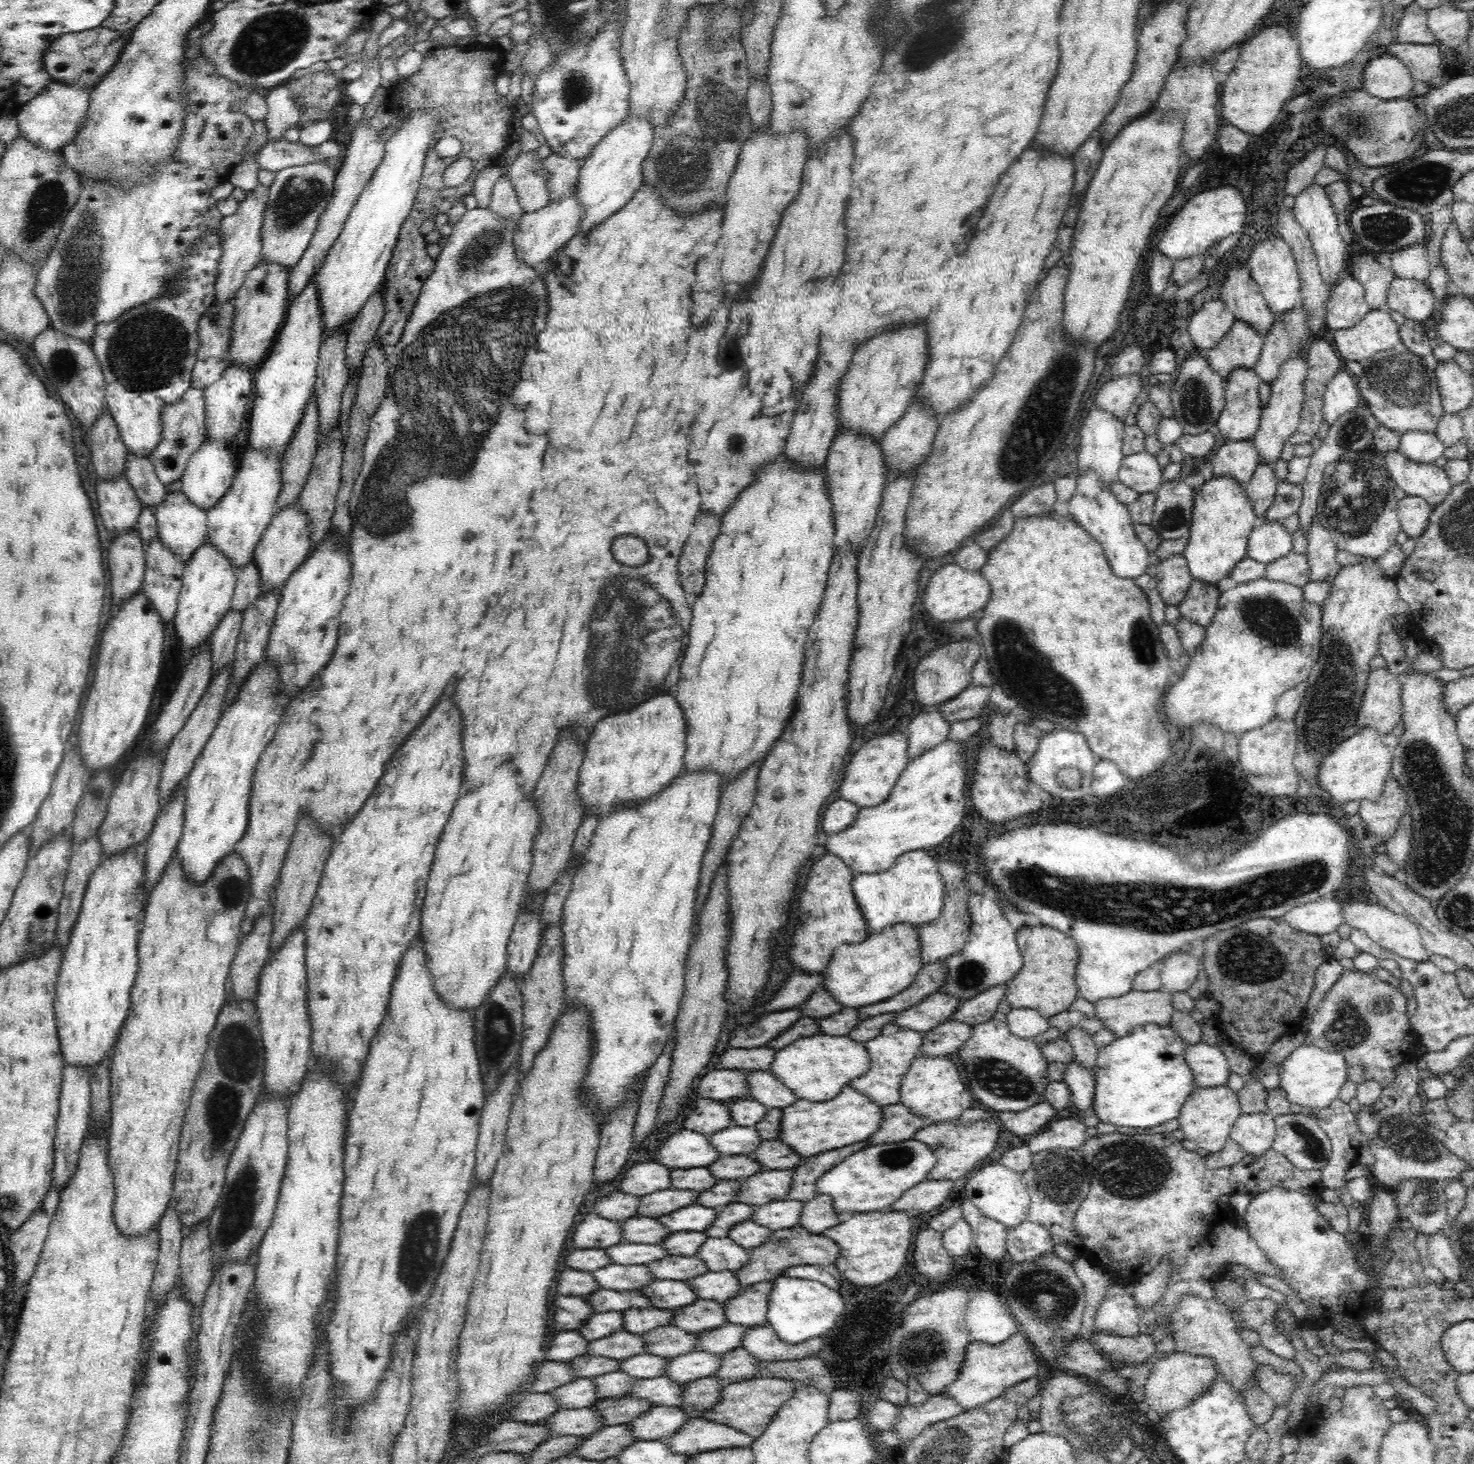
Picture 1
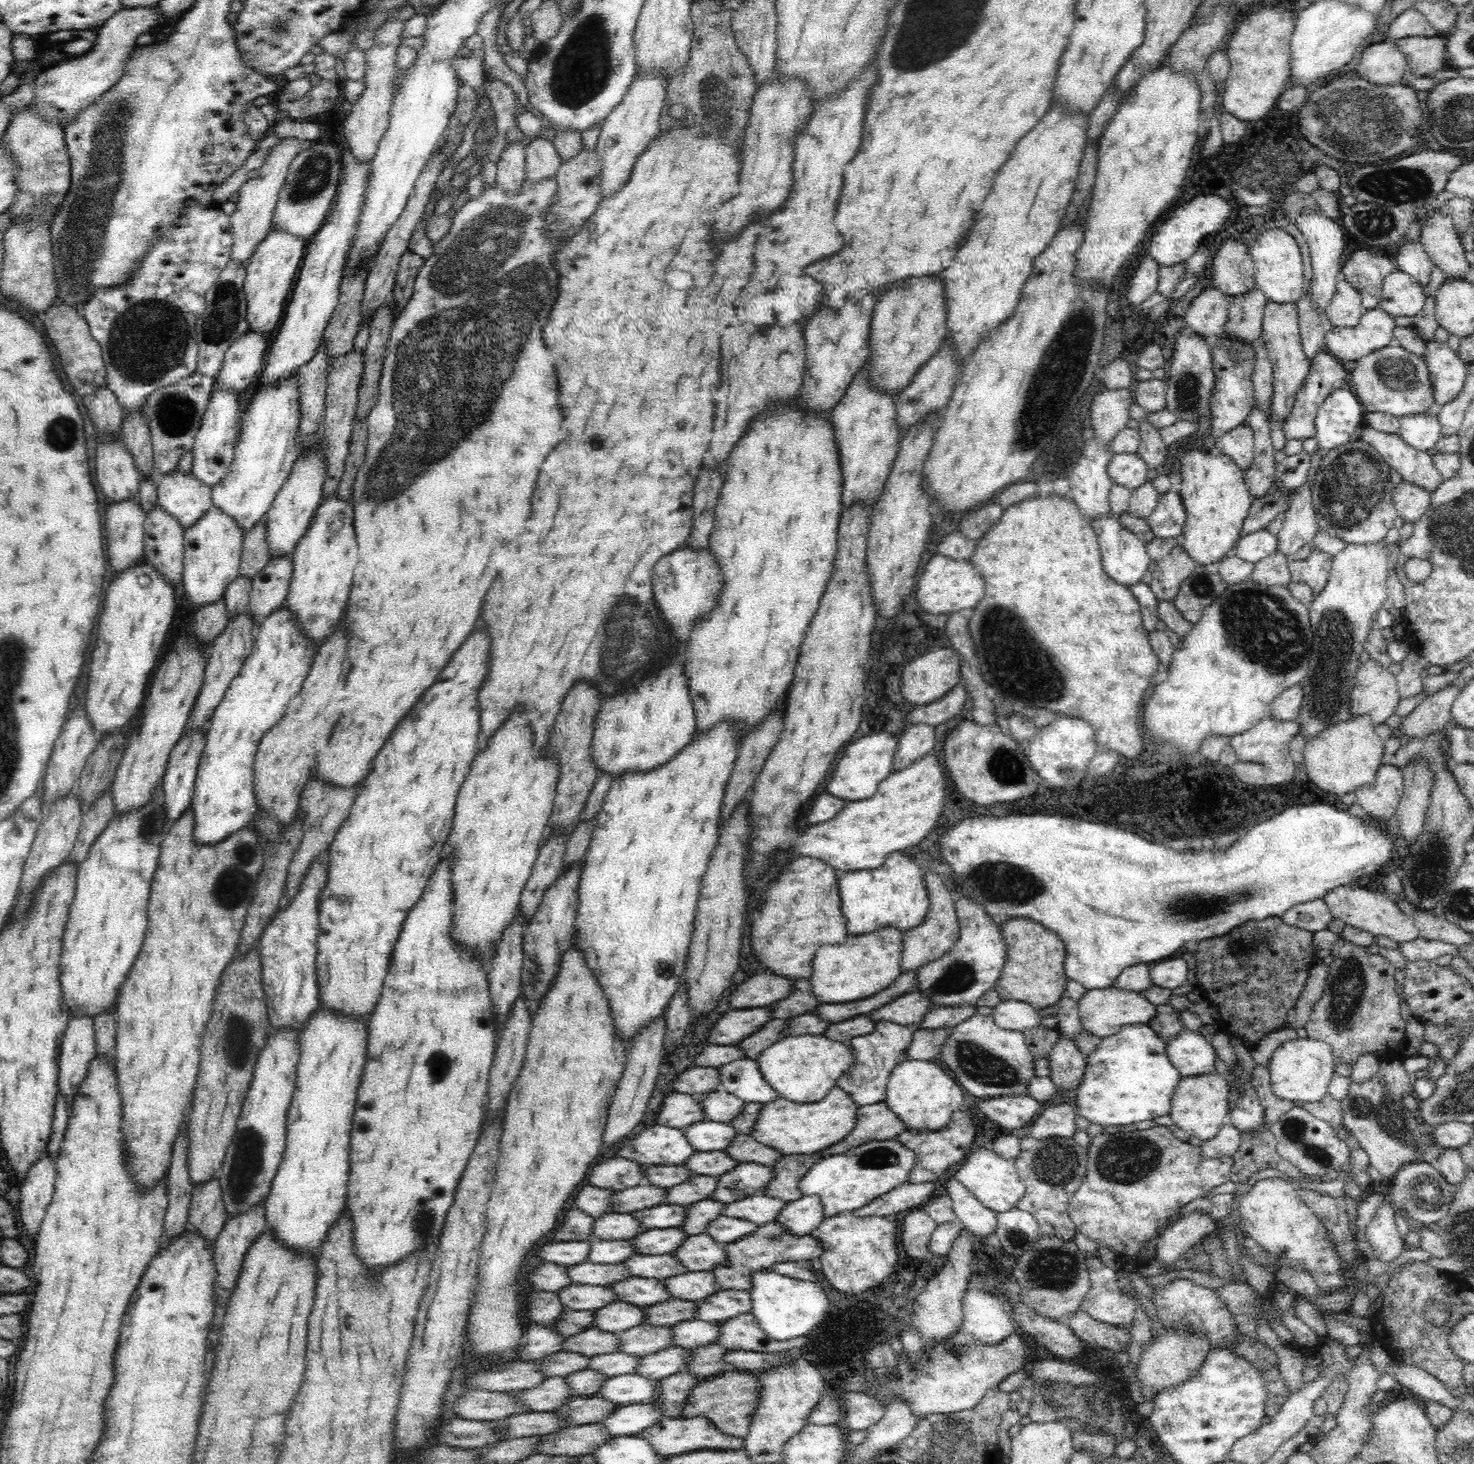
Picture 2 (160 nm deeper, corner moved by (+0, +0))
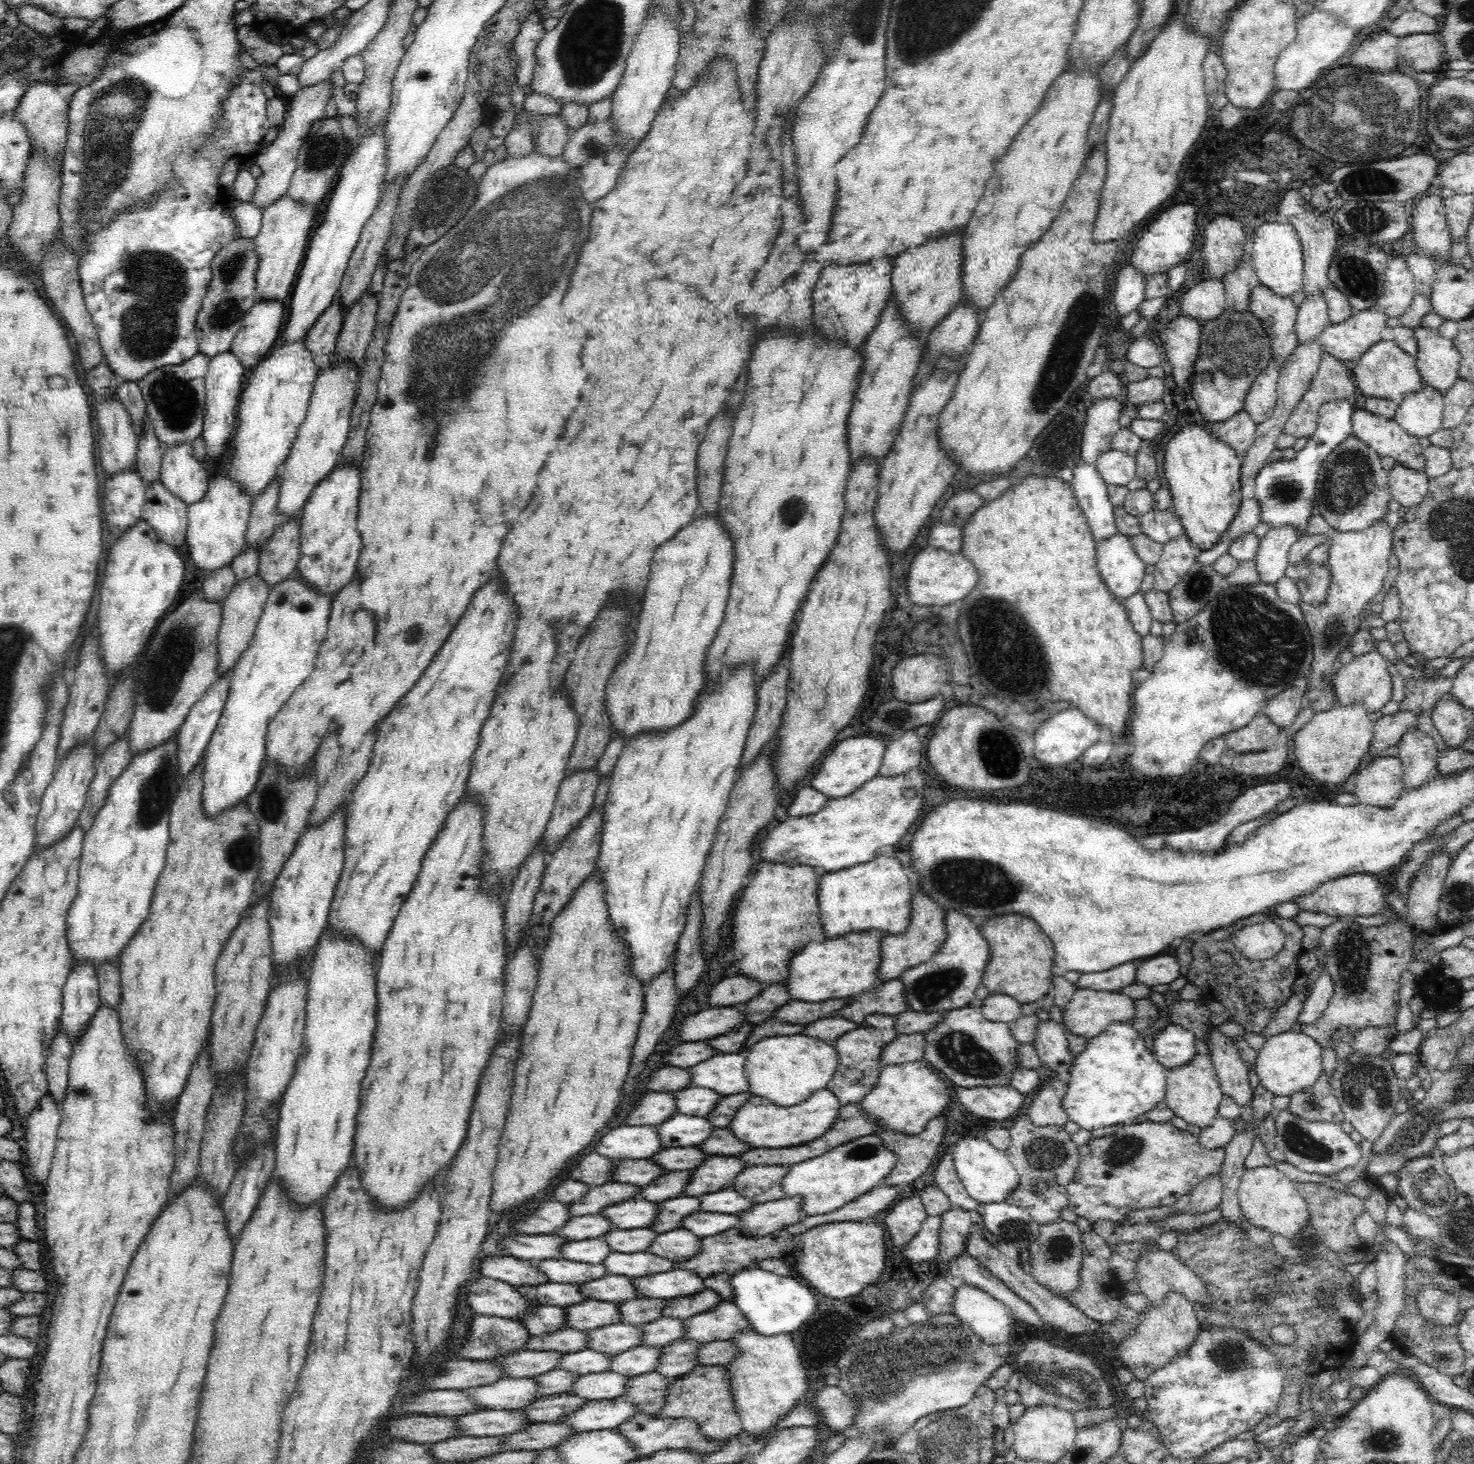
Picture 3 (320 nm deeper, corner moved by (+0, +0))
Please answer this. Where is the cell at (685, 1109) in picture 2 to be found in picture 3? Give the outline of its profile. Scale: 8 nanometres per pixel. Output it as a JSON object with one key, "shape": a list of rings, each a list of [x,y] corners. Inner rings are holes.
{"shape":[[[647,1091],[632,1104],[632,1110],[624,1116],[625,1125],[656,1126],[677,1113],[673,1093]]]}

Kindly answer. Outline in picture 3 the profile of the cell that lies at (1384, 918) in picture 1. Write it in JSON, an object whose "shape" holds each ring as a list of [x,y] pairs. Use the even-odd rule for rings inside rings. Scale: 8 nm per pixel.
{"shape":[[[1350,874],[1332,879],[1320,884],[1312,894],[1294,898],[1294,903],[1308,912],[1322,912],[1328,916],[1372,916],[1386,912],[1391,915],[1392,910],[1387,904],[1387,898],[1380,882],[1372,874]]]}

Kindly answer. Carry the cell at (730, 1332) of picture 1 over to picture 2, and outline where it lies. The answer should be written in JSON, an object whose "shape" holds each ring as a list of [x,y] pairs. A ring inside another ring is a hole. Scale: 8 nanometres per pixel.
{"shape":[[[682,1320],[672,1331],[672,1344],[685,1349],[698,1348],[707,1344],[717,1343],[720,1334],[718,1324],[704,1320]]]}

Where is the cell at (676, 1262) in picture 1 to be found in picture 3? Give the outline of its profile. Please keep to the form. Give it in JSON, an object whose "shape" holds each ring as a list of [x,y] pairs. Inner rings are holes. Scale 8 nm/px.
{"shape":[[[612,1251],[603,1260],[603,1265],[610,1274],[627,1276],[632,1279],[676,1268],[671,1260],[656,1256],[648,1251],[635,1252],[634,1254]]]}

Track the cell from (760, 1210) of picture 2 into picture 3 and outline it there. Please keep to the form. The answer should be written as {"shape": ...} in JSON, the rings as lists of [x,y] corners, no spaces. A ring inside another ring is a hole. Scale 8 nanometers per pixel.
{"shape":[[[732,1188],[720,1189],[716,1192],[702,1194],[698,1197],[700,1208],[706,1212],[736,1215],[750,1210],[756,1202],[752,1202],[738,1194]]]}

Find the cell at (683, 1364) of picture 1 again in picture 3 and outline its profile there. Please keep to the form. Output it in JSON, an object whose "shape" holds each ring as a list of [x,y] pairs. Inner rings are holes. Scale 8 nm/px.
{"shape":[[[634,1346],[622,1354],[612,1355],[610,1371],[627,1377],[656,1371],[660,1364],[661,1347]]]}

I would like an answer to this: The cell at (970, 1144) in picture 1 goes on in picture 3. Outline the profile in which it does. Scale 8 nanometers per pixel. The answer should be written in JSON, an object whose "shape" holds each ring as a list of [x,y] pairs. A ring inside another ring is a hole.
{"shape":[[[940,1115],[938,1118],[932,1118],[924,1127],[924,1130],[921,1130],[918,1134],[900,1134],[894,1131],[882,1131],[878,1134],[882,1139],[882,1144],[897,1156],[896,1164],[884,1177],[884,1185],[910,1187],[916,1178],[920,1178],[928,1170],[928,1166],[932,1162],[936,1162],[935,1156],[938,1156],[940,1148],[943,1147],[942,1140],[944,1140],[944,1130],[946,1130],[945,1122],[944,1116]]]}

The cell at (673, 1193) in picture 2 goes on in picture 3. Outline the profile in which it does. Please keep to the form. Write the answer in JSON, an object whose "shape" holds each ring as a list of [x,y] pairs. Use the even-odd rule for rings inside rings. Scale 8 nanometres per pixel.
{"shape":[[[671,1170],[660,1173],[653,1181],[639,1190],[639,1197],[653,1203],[664,1202],[669,1198],[683,1195],[685,1184],[689,1181],[687,1170]]]}

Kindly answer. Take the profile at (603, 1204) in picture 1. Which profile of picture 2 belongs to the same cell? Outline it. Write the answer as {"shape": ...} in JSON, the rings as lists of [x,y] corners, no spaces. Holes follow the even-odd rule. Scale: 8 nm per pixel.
{"shape":[[[588,1183],[573,1194],[571,1204],[578,1207],[582,1212],[598,1218],[603,1214],[614,1211],[613,1196],[613,1190],[598,1188]]]}

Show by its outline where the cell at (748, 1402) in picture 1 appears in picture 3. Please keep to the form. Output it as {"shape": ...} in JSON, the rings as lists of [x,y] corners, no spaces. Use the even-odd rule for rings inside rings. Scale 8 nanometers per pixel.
{"shape":[[[700,1365],[688,1371],[688,1374],[672,1378],[665,1394],[664,1406],[653,1416],[695,1420],[702,1437],[720,1441],[732,1438],[743,1430],[741,1418],[734,1408],[729,1376],[723,1366]]]}

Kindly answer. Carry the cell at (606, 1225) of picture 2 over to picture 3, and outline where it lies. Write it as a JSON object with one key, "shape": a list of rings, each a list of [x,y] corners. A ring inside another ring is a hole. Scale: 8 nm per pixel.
{"shape":[[[600,1213],[587,1215],[572,1215],[564,1226],[557,1228],[553,1234],[561,1236],[568,1241],[588,1240],[603,1236],[615,1226]]]}

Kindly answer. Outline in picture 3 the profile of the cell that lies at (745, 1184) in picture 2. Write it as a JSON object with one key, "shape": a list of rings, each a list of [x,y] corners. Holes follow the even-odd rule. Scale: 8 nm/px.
{"shape":[[[708,1155],[702,1164],[689,1170],[689,1181],[682,1194],[701,1197],[702,1194],[731,1188],[733,1180],[747,1166],[736,1156]]]}

